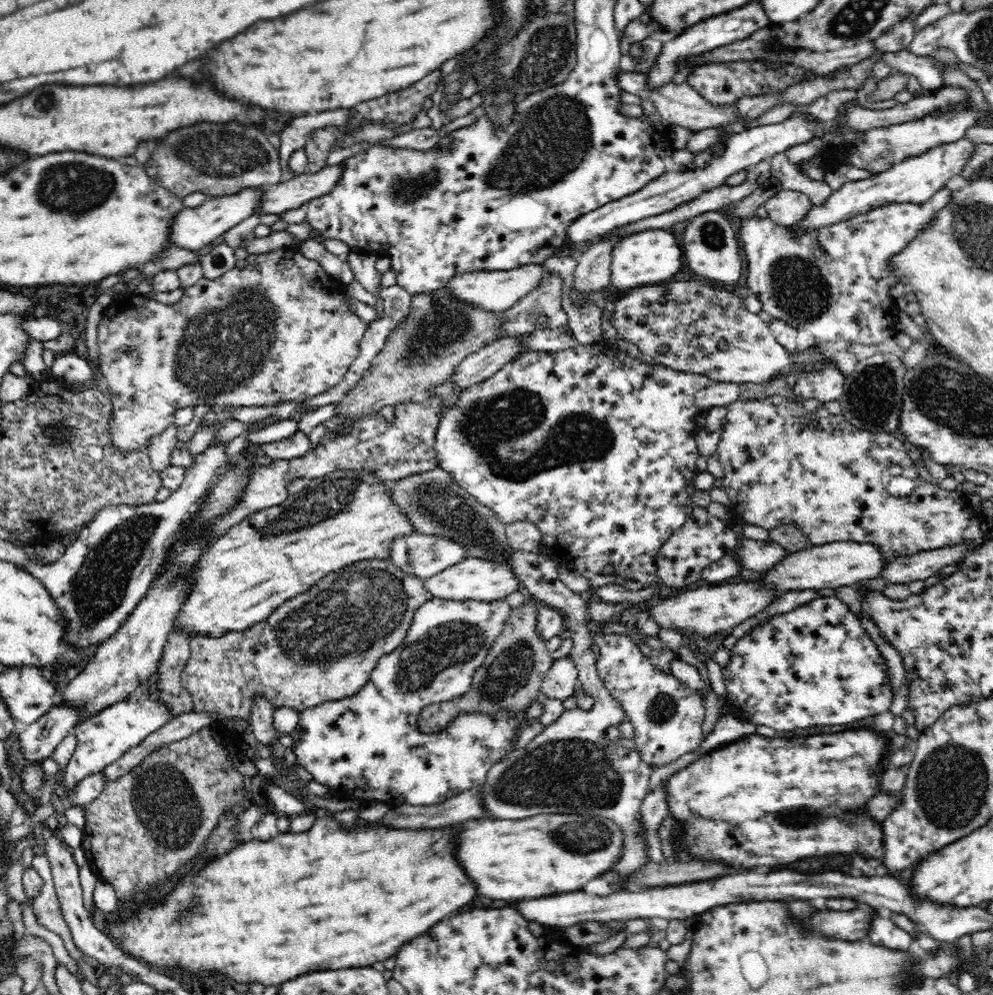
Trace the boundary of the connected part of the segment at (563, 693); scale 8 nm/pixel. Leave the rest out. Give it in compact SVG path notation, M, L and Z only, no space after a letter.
M568 656L554 660L546 671L541 692L549 699L566 700L580 686L577 672L578 669Z

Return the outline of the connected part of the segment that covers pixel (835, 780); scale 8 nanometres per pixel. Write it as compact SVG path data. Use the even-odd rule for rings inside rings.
M858 727L846 732L836 732L836 734L822 734L822 736L810 736L810 738L798 738L798 740L786 740L775 737L764 737L758 733L741 736L732 743L724 747L713 749L702 754L699 758L674 773L666 782L668 789L668 807L672 812L672 817L687 824L686 851L697 860L723 860L735 868L754 868L754 866L772 866L775 869L782 864L794 862L798 858L808 858L808 856L820 856L820 854L832 854L838 852L840 855L852 855L857 853L864 859L882 859L885 854L883 845L883 824L874 820L867 814L865 807L867 803L882 791L882 775L888 768L884 763L889 754L889 735L878 732L869 727Z

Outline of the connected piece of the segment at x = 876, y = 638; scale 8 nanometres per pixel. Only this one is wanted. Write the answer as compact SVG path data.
M861 617L860 619L862 627L866 630L866 633L870 635L872 641L874 641L876 647L880 650L880 653L882 653L887 666L887 679L889 683L891 683L893 690L896 690L897 693L898 687L906 679L904 658L902 658L898 648L882 634L878 625L871 620L868 621Z

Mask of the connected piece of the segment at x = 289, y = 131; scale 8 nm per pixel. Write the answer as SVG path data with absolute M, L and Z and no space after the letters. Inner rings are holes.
M336 108L336 110L297 116L293 121L285 121L281 130L278 131L278 138L280 139L278 161L280 161L282 172L289 177L301 175L300 172L294 172L290 168L290 155L297 149L304 147L312 129L326 125L341 125L348 118L349 114L350 110L347 108Z

